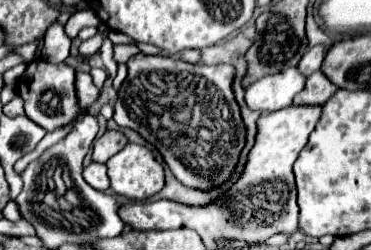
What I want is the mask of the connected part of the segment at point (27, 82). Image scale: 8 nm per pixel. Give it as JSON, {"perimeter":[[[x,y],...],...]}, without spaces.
{"perimeter":[[[36,59],[32,61],[20,83],[18,83],[18,91],[20,91],[20,97],[24,99],[24,111],[26,111],[26,117],[36,121],[36,125],[40,125],[42,129],[46,129],[48,133],[58,129],[58,127],[66,127],[70,125],[80,113],[84,113],[84,109],[80,107],[78,103],[78,97],[76,97],[76,71],[66,65],[66,63],[46,63],[42,59]]]}

